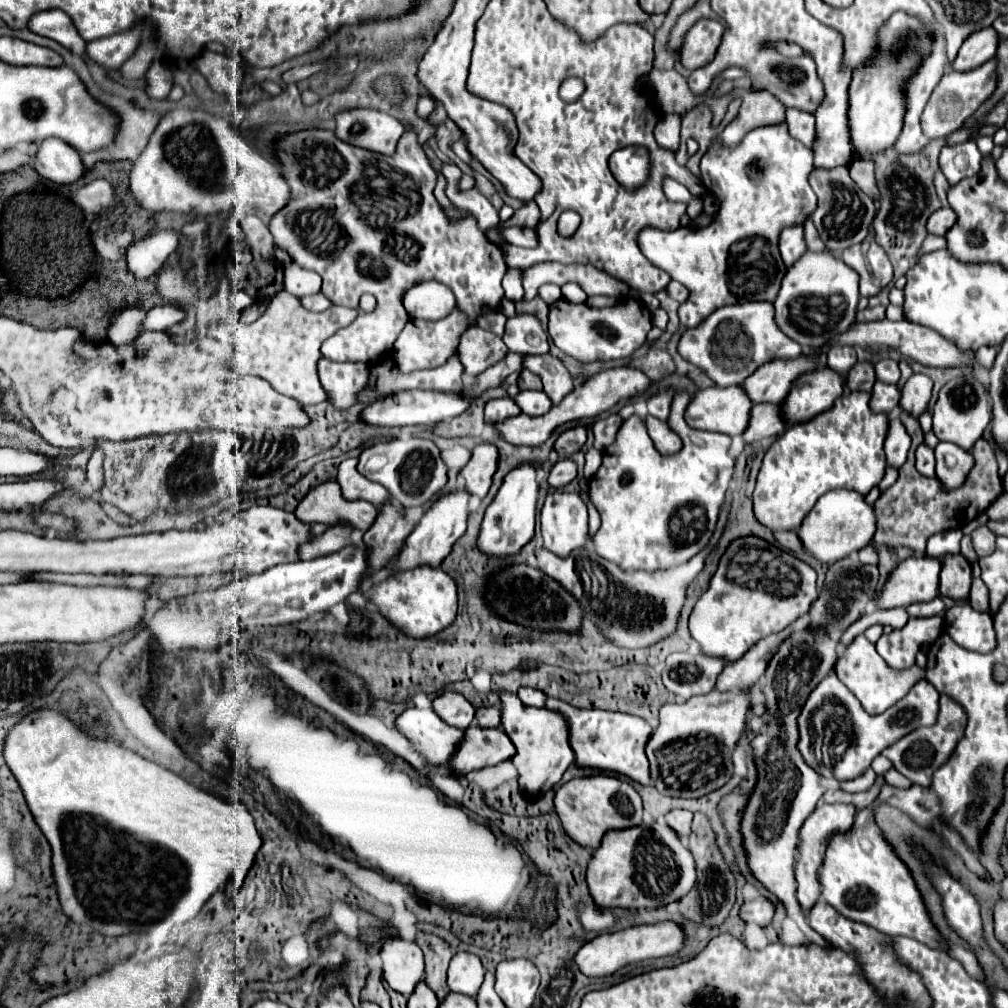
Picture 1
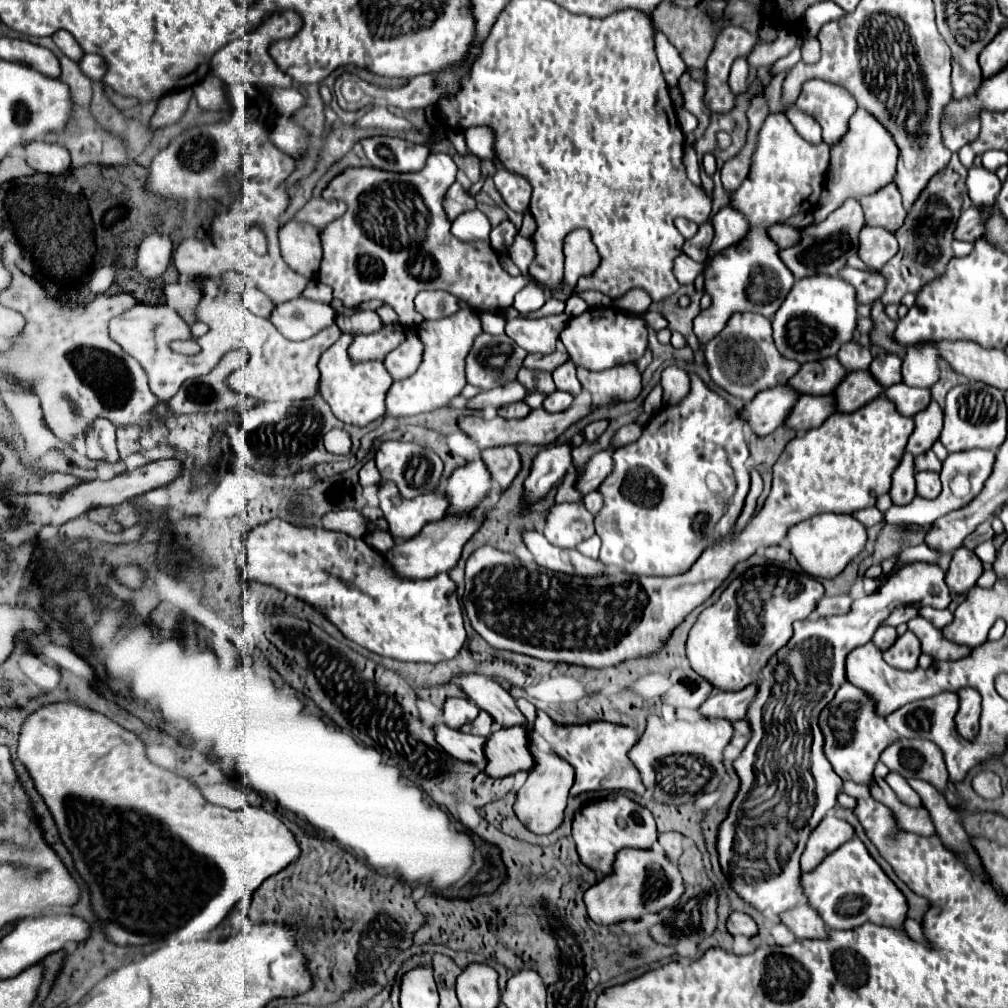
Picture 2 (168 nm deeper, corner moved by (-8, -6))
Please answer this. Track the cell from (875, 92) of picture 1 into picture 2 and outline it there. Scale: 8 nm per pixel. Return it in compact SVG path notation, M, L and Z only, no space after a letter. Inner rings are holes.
M858 108L850 122L848 132L834 144L832 152L832 170L828 174L828 180L824 184L822 200L818 202L818 208L814 212L814 220L826 218L834 208L838 208L846 198L862 198L870 192L880 190L882 186L890 184L894 180L896 172L896 160L898 160L898 146L894 136L864 108Z

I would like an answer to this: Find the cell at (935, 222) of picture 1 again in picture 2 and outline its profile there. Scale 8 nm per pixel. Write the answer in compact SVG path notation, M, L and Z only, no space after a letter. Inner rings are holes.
M974 206L964 210L962 216L958 218L956 230L954 230L954 238L956 240L966 240L966 242L974 242L982 236L984 232L984 214L980 214Z

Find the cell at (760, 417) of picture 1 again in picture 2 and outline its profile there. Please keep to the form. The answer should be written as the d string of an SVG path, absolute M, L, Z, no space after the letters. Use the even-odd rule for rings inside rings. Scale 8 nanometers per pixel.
M800 396L784 420L784 428L796 430L798 434L818 428L830 414L834 414L834 398L828 396Z

